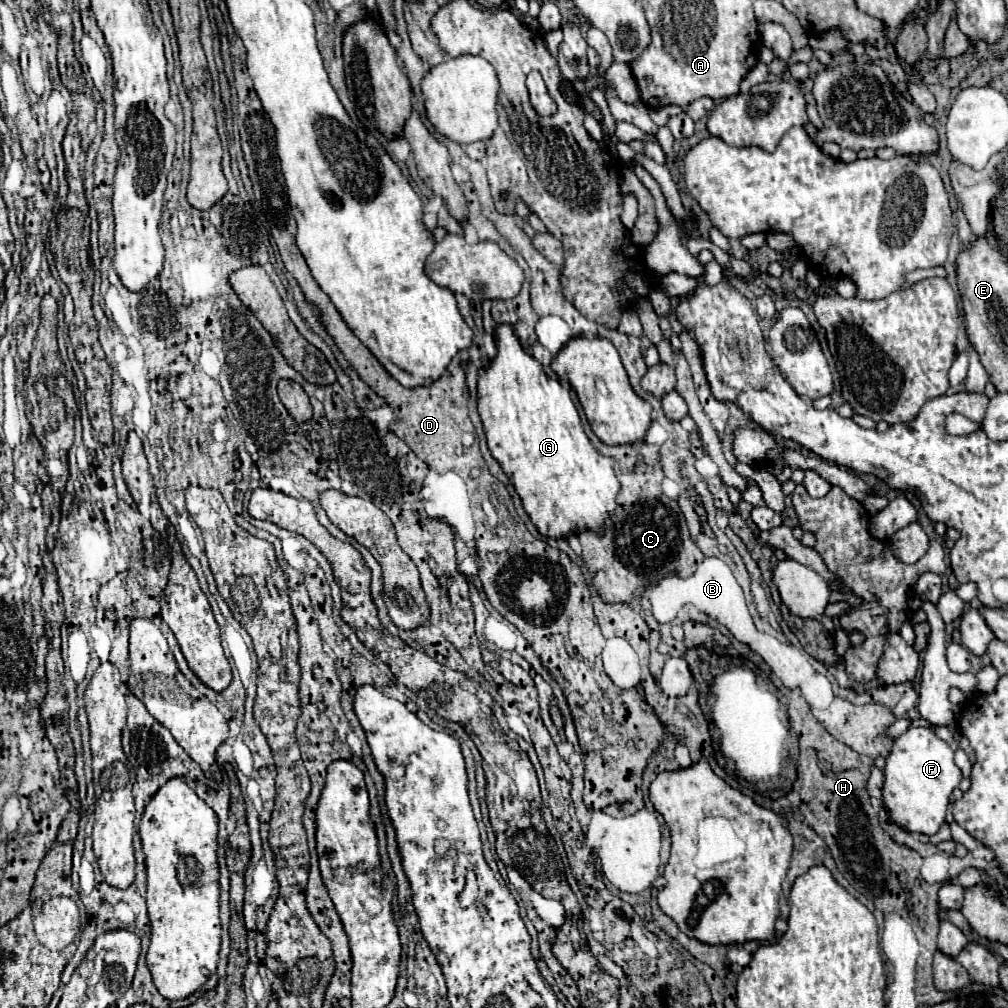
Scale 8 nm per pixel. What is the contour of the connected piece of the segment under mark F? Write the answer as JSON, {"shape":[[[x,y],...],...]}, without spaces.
{"shape":[[[910,726],[900,738],[894,740],[894,746],[886,758],[884,768],[884,786],[882,800],[888,812],[888,822],[900,826],[906,832],[932,836],[946,820],[948,796],[958,786],[962,778],[960,768],[954,764],[954,750],[934,736],[930,728]]]}

